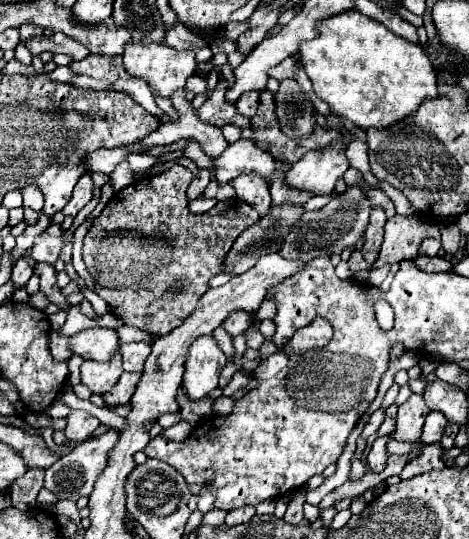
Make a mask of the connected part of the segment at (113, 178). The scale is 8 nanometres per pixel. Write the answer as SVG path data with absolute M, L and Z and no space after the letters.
M124 158L124 160L118 164L118 168L110 174L110 182L112 182L112 186L114 186L114 192L118 192L118 190L122 190L126 184L132 184L132 182L134 182L134 178L128 176L128 158Z

